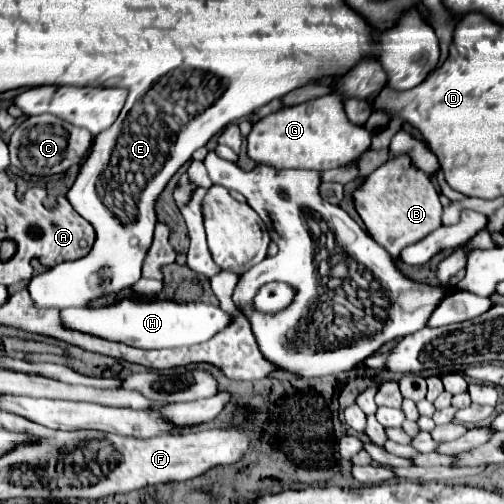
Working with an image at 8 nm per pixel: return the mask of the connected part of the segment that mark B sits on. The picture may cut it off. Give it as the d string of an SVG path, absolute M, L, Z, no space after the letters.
M395 155L379 169L375 169L353 193L353 199L355 209L367 227L367 233L381 247L385 247L385 251L389 251L393 259L397 259L407 245L421 241L441 225L443 207L439 193L433 187L429 175L425 175L411 163L409 155Z

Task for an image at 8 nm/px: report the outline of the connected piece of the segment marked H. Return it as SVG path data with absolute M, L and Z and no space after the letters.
M121 299L109 307L87 307L87 309L65 309L61 311L63 327L97 335L101 339L125 343L139 349L173 349L189 347L211 339L225 323L229 315L215 305L207 303L179 303L179 301L161 301L161 299Z

